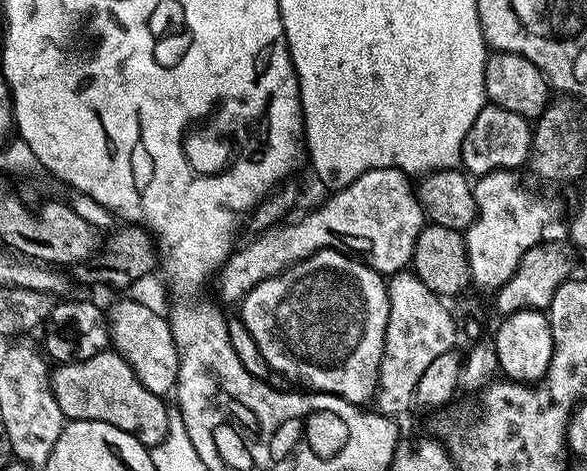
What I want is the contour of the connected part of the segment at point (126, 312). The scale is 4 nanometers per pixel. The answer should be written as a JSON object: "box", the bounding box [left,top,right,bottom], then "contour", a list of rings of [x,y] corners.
{"box":[105,298,179,396],"contour":[[[123,298],[115,302],[106,311],[105,317],[109,327],[109,342],[114,353],[121,355],[141,384],[149,392],[160,396],[167,396],[174,391],[179,367],[179,357],[175,348],[175,341],[171,336],[171,323],[163,318],[151,306],[143,302],[134,302],[131,298]]]}

